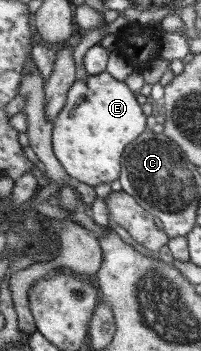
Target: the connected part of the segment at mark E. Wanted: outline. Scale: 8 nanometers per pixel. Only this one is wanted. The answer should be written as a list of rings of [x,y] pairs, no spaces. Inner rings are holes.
[[[108,72],[85,77],[80,75],[69,88],[65,105],[53,122],[52,148],[64,170],[77,181],[91,186],[119,179],[124,149],[147,129],[146,116],[150,107],[143,100],[143,97],[131,91],[124,82],[114,79]]]

